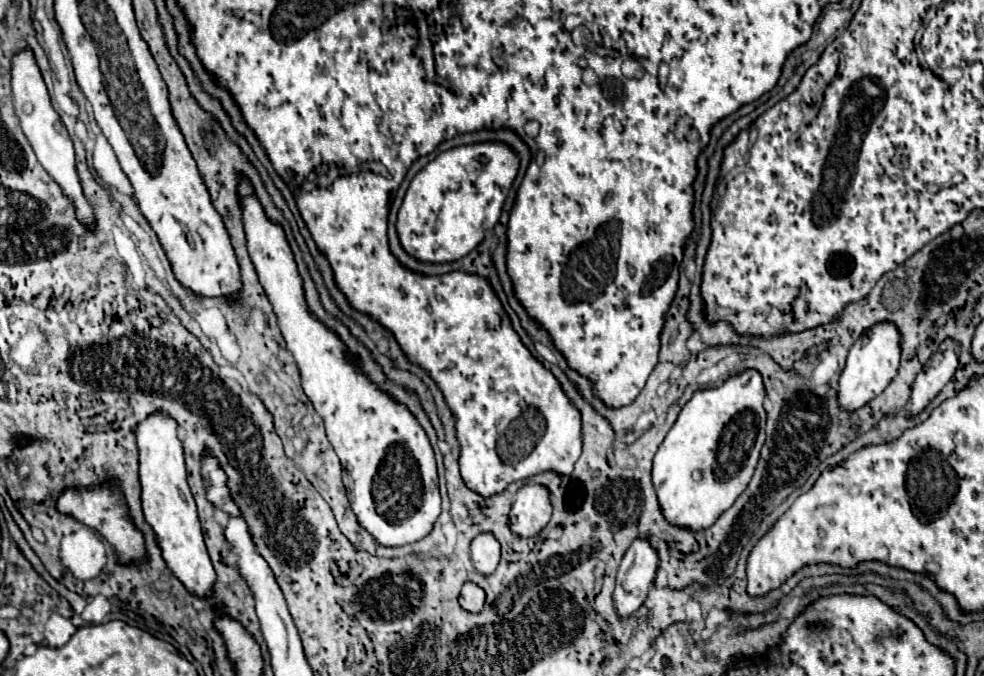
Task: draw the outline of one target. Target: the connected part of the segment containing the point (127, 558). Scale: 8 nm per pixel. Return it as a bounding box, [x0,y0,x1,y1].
[58,486,146,564]

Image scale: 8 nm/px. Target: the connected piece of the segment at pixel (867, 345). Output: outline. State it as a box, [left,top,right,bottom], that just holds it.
[838,322,900,412]

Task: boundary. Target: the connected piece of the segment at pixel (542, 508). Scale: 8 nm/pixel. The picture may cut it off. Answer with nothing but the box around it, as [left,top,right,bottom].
[510,484,552,538]

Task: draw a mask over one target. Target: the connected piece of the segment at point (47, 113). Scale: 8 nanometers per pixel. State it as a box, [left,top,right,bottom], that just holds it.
[12,50,96,230]

